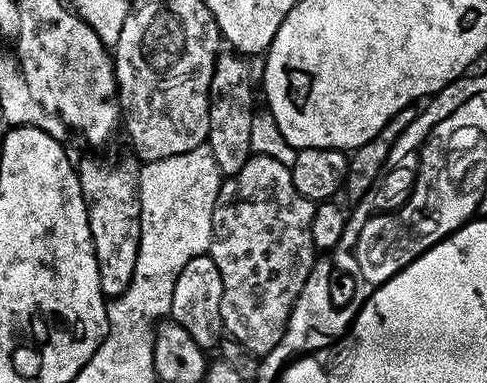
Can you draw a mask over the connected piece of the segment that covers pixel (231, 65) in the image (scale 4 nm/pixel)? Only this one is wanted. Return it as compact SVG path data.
M220 55L215 62L215 72L210 84L209 134L206 142L219 171L227 178L240 172L252 155L251 126L257 115L255 92L251 89L251 72L247 69L248 61L238 55L230 55Z

